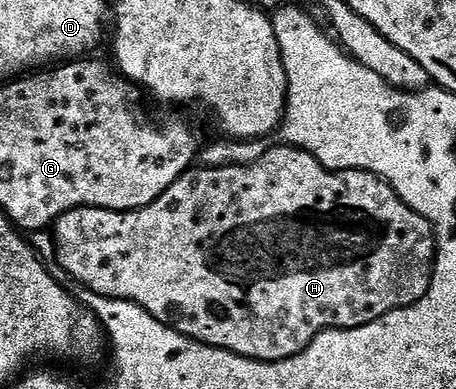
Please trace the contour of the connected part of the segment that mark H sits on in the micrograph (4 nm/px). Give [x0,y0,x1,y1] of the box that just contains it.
[79,146,435,364]

